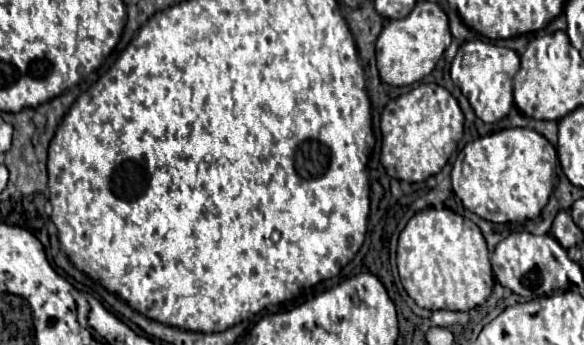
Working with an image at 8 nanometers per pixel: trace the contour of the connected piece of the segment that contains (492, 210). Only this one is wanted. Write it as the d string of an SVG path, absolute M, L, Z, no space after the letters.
M503 129L479 137L463 147L453 171L453 191L465 209L491 223L527 221L541 214L555 186L557 151L543 135L531 129Z

